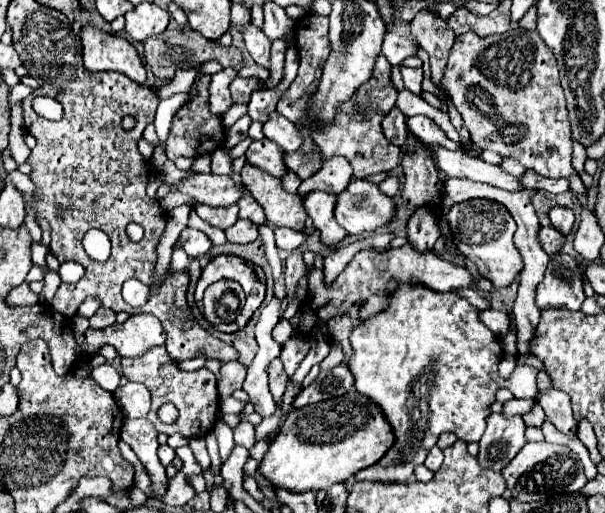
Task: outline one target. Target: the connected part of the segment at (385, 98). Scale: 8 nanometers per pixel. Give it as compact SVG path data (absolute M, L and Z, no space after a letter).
M380 55L370 81L366 85L362 85L360 91L356 91L356 95L342 105L342 111L336 117L338 121L334 121L334 125L330 125L314 135L314 143L318 145L318 149L322 151L322 155L326 159L332 155L348 157L352 163L352 169L354 169L354 177L360 177L360 179L374 175L374 173L392 171L400 165L402 149L392 145L384 137L382 127L380 127L380 121L394 107L396 97L398 97L398 91L390 81L390 69L392 69L390 63Z

